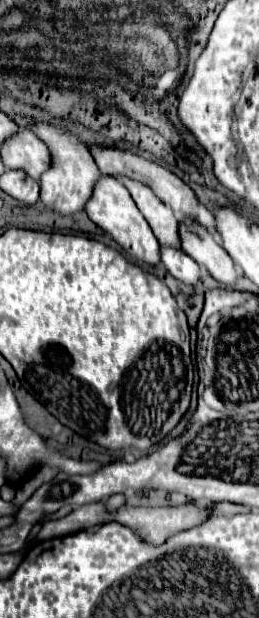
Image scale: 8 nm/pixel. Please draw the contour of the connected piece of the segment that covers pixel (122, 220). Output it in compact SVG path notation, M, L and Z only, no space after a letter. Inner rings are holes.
M101 175L97 181L97 187L93 189L93 195L89 197L89 203L85 203L85 211L89 219L99 225L103 231L111 233L111 237L137 261L143 261L151 267L157 267L161 263L159 259L159 241L155 239L149 223L143 219L143 215L137 211L137 205L133 203L129 191L119 179L113 179L109 175Z

